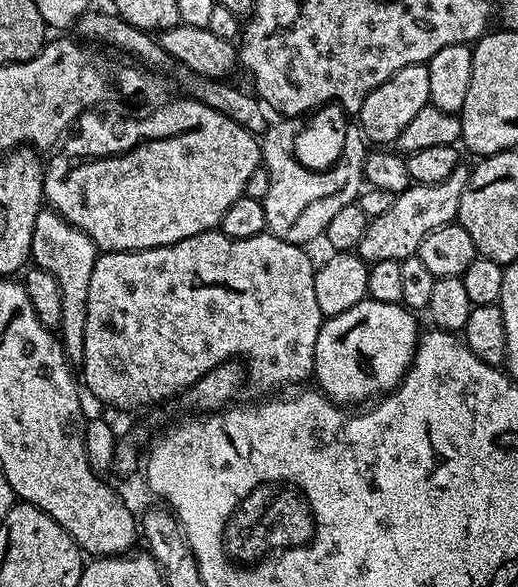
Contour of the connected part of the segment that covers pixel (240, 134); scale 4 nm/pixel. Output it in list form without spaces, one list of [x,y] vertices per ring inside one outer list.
[[[91,109],[86,114],[78,118],[80,129],[86,129],[86,131],[73,131],[61,140],[60,146],[53,152],[54,155],[44,167],[44,174],[46,180],[42,186],[42,194],[45,202],[48,204],[49,210],[54,211],[60,217],[64,217],[72,225],[76,225],[76,229],[80,229],[84,233],[88,233],[88,237],[92,237],[92,241],[98,247],[99,252],[105,253],[108,251],[143,251],[144,249],[152,249],[153,247],[167,247],[173,243],[178,243],[181,239],[191,239],[193,235],[199,235],[205,231],[213,231],[219,226],[224,217],[224,213],[228,213],[228,209],[232,209],[232,201],[236,201],[241,195],[246,194],[246,186],[248,185],[248,179],[252,177],[252,173],[256,173],[256,169],[262,162],[262,149],[259,140],[247,133],[244,129],[240,129],[240,125],[236,125],[236,121],[232,121],[228,117],[224,117],[224,113],[218,112],[217,115],[206,115],[210,119],[204,121],[204,127],[198,131],[198,127],[188,127],[188,129],[182,129],[182,131],[176,131],[176,133],[168,133],[168,135],[160,135],[160,137],[146,137],[146,139],[138,139],[136,143],[132,143],[130,147],[124,147],[124,149],[118,149],[118,151],[110,151],[110,153],[90,153],[90,155],[82,155],[84,151],[80,149],[86,149],[86,145],[112,145],[116,143],[108,139],[100,139],[102,137],[102,131],[88,131],[88,125],[100,125],[100,121],[96,121],[96,117],[99,112]]]

